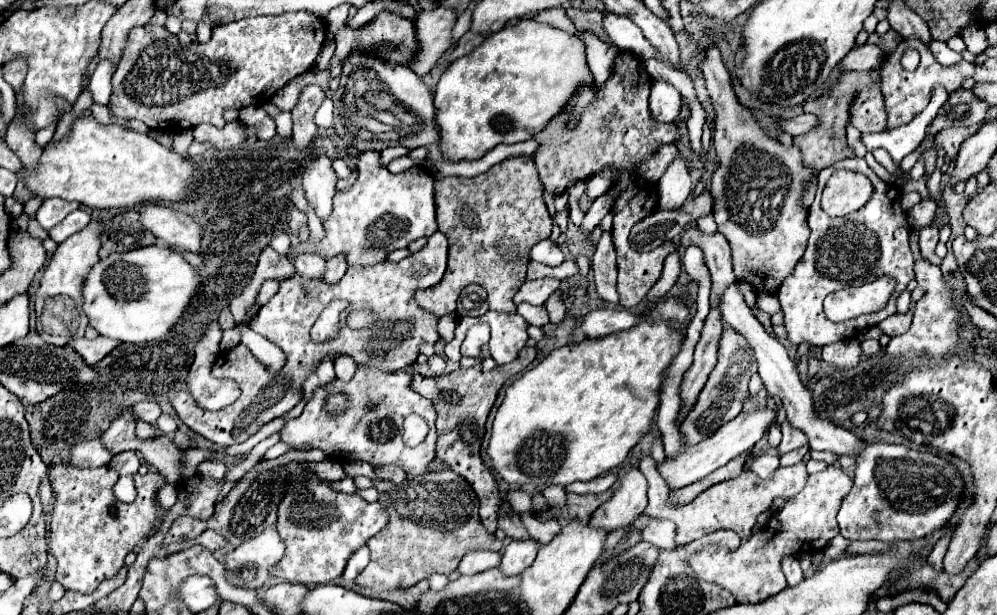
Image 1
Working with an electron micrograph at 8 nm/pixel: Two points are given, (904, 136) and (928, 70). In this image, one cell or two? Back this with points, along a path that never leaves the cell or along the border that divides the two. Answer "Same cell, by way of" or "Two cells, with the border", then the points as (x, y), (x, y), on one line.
Two cells, with the border (887, 129), (899, 128), (911, 122), (930, 103), (932, 90), (937, 85), (943, 85), (943, 87)

